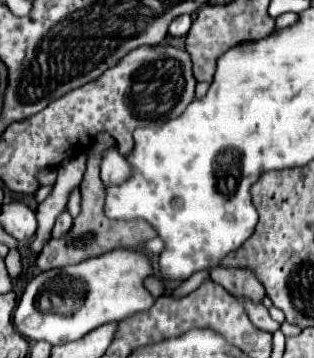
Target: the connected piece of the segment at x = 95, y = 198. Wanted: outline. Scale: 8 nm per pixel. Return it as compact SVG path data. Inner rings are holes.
M101 132L97 134L95 142L93 142L93 148L91 148L91 156L87 160L87 172L83 176L83 182L81 182L81 196L83 196L83 202L81 202L81 214L75 218L73 222L73 228L69 230L69 234L61 240L49 240L45 244L45 248L41 250L41 254L37 256L37 268L39 270L51 270L51 268L65 268L65 266L71 266L71 264L79 264L87 258L93 258L93 256L99 256L99 254L105 254L109 250L115 250L115 248L135 248L139 246L141 242L149 240L149 238L155 238L155 230L145 224L145 220L131 220L131 222L125 222L125 220L109 220L105 214L103 214L103 200L105 200L105 184L101 182L99 178L99 156L103 150L107 150L111 144L115 144L113 136L109 132Z

